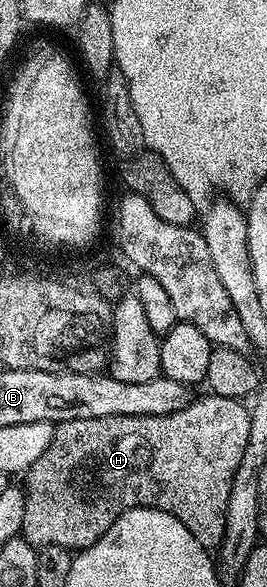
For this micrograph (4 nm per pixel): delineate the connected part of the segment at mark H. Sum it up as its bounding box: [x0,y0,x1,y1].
[20,395,250,550]

